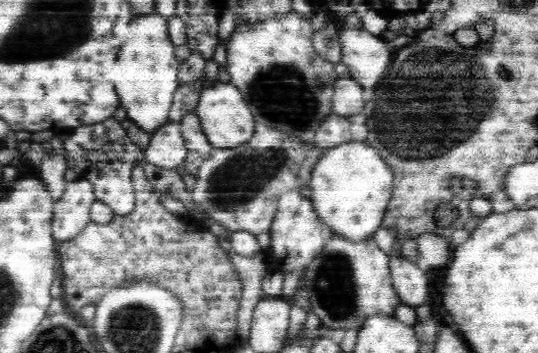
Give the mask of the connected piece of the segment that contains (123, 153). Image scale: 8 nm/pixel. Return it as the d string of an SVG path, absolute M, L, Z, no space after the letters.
M109 118L101 123L94 123L87 126L76 128L72 135L68 135L64 141L64 151L66 161L68 161L69 171L77 173L77 179L86 179L93 184L95 190L95 197L106 203L114 212L115 215L127 215L135 209L136 197L134 196L134 189L131 179L132 167L137 162L145 161L144 151L129 139L125 128L121 122L115 118Z

